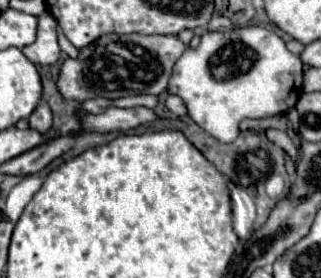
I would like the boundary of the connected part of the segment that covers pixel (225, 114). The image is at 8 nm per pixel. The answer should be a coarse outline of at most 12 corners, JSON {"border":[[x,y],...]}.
{"border":[[264,27],[206,31],[168,93],[220,143],[286,113],[302,61]]}

